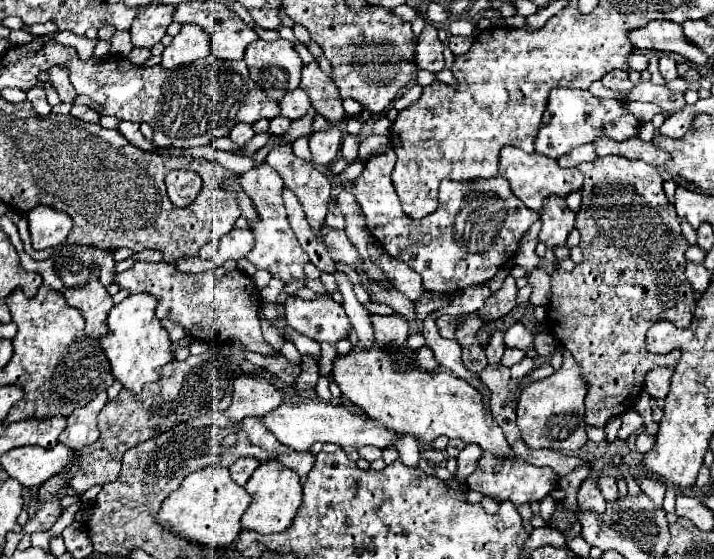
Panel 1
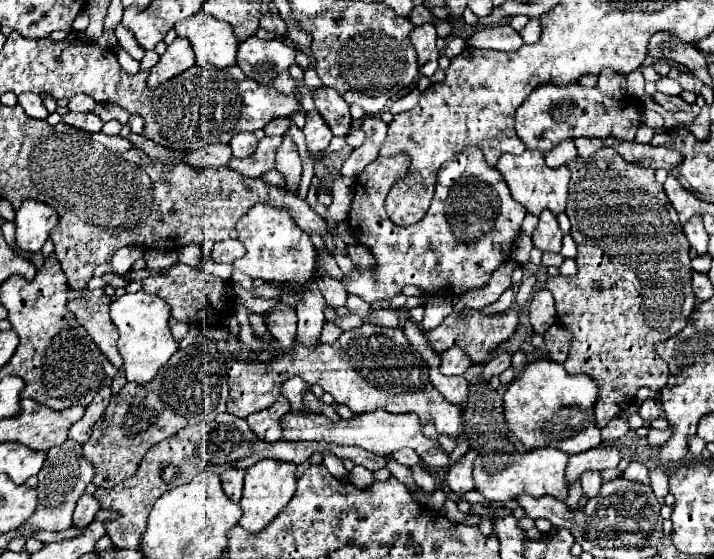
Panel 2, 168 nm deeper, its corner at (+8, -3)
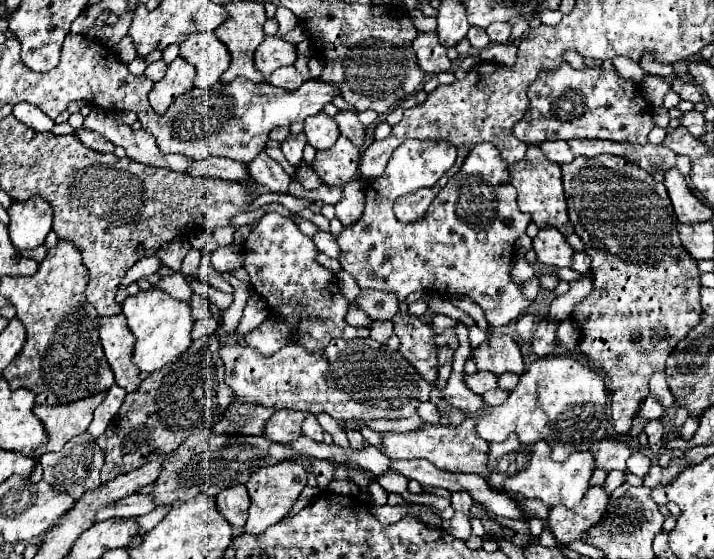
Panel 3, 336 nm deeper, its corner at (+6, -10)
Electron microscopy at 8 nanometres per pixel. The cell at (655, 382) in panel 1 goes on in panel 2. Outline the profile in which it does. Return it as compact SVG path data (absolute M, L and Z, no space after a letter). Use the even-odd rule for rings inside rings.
M646 399L642 405L640 405L640 417L644 421L652 421L652 419L658 419L662 415L662 409L658 405L658 401L654 399Z

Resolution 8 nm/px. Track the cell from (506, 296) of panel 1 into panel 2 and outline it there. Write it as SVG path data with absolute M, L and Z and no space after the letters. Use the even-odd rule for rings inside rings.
M508 309L502 315L482 315L480 311L462 311L462 313L450 313L442 325L438 325L432 331L426 331L426 337L430 341L430 345L436 351L444 351L450 347L460 347L466 351L466 355L474 361L474 363L484 363L490 355L490 351L494 351L500 343L508 341L514 331L518 327L518 313L514 309Z

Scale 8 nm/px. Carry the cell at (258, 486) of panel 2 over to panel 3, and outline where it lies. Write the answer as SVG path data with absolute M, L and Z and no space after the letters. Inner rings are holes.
M290 460L290 462L280 462L280 464L274 464L274 466L266 466L266 468L260 468L256 470L250 480L246 482L246 488L248 488L248 494L250 494L250 510L248 510L248 520L246 520L246 526L244 530L248 534L262 534L268 526L280 522L280 518L288 516L288 512L292 510L294 502L298 500L302 488L306 486L306 468L300 460Z

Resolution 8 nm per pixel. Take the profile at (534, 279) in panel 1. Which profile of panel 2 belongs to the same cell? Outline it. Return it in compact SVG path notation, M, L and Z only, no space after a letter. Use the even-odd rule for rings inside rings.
M542 289L534 295L530 303L530 323L538 335L544 335L546 329L556 323L556 309L554 309L550 291Z

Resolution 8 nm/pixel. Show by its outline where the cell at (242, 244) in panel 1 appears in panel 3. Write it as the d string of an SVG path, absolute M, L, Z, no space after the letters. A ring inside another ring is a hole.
M234 244L216 248L212 252L212 266L216 272L232 272L232 270L240 268L242 262L244 262L244 252Z

